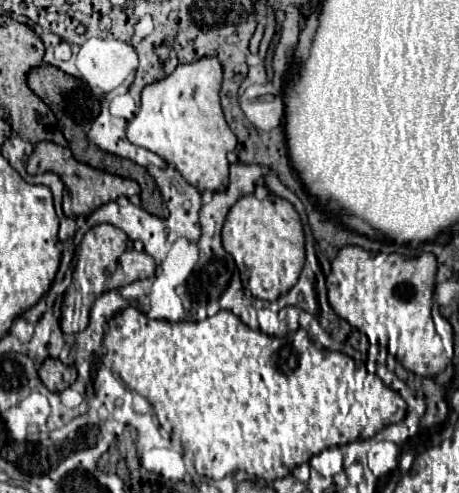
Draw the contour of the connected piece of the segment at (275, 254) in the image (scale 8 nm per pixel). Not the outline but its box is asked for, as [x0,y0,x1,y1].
[223,195,305,301]

